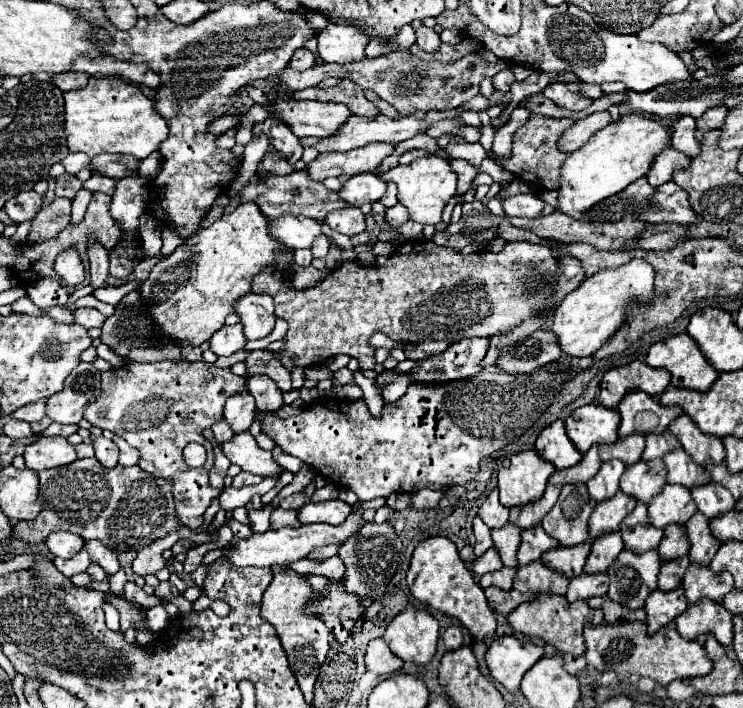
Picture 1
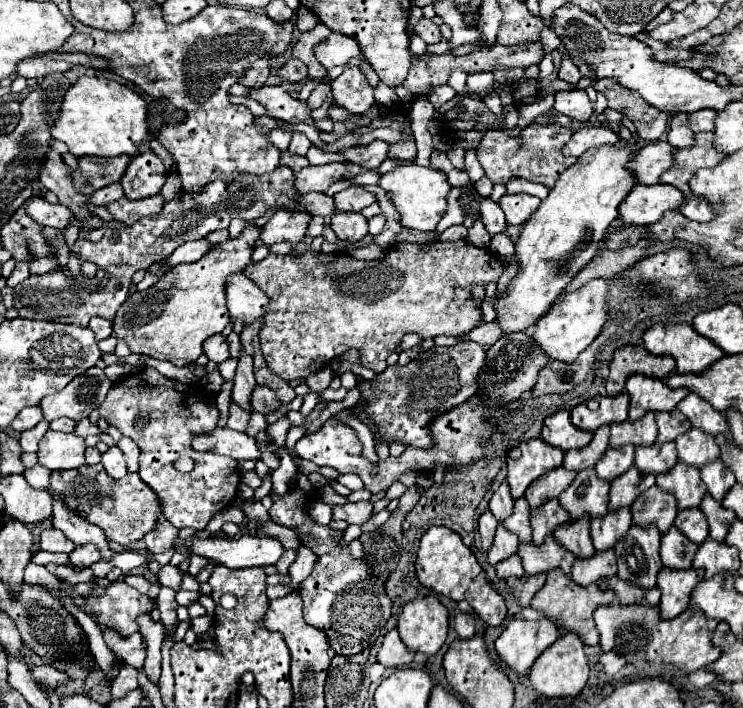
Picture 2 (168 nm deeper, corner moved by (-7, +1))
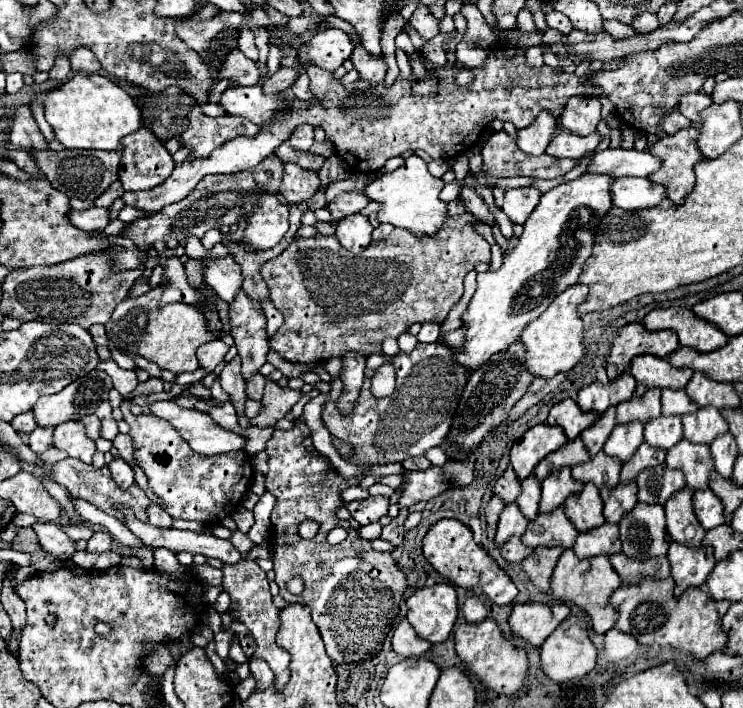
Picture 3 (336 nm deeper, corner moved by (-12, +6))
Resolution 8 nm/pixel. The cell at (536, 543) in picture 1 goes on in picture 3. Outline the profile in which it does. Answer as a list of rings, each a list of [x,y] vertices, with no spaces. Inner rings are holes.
[[[560,469],[556,473],[552,473],[548,479],[544,479],[542,483],[542,499],[540,499],[540,511],[542,513],[552,513],[554,509],[558,509],[560,505],[564,505],[564,501],[570,495],[578,495],[582,491],[580,483],[576,483],[570,477],[570,469]]]

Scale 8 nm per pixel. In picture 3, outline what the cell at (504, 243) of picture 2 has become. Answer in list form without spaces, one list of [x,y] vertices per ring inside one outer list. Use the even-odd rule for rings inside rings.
[[[464,186],[460,192],[459,199],[464,203],[466,210],[481,221],[493,226],[494,217],[489,211],[483,199],[472,187]]]

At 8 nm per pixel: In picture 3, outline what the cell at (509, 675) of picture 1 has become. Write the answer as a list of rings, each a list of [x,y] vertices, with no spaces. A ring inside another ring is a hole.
[[[526,603],[514,605],[508,623],[512,635],[520,637],[532,647],[540,647],[544,639],[568,617],[568,613],[570,609],[564,603],[556,603],[552,607],[542,603]]]

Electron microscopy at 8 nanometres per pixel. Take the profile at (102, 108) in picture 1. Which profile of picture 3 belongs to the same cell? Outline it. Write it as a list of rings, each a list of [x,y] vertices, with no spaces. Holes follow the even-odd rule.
[[[76,73],[62,87],[48,93],[46,121],[52,125],[58,141],[68,149],[120,149],[120,139],[142,127],[142,111],[136,99],[130,97],[112,79],[92,73]]]

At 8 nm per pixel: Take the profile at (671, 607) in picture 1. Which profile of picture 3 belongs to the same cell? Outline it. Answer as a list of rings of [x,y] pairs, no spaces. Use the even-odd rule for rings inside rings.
[[[670,543],[668,559],[674,579],[674,595],[680,597],[690,587],[702,587],[712,567],[716,565],[712,549],[690,549],[678,543]]]

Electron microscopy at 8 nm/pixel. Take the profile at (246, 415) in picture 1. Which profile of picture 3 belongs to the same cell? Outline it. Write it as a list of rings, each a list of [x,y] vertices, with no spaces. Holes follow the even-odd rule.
[[[244,291],[230,305],[230,325],[232,337],[242,359],[242,377],[248,379],[260,371],[266,363],[268,353],[268,335],[266,335],[266,317],[260,303],[248,299]]]

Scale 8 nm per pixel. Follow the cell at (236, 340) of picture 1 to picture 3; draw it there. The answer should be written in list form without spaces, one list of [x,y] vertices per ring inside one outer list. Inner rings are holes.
[[[214,339],[214,341],[208,341],[204,343],[198,351],[196,351],[196,357],[198,357],[198,363],[200,367],[204,367],[206,371],[214,371],[214,367],[224,361],[224,355],[228,353],[228,345],[222,341],[222,339]]]

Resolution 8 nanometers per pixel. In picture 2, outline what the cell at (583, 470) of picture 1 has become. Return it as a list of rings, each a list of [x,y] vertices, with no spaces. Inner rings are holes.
[[[601,426],[599,430],[593,432],[593,440],[585,448],[575,448],[565,452],[563,466],[567,470],[583,470],[583,468],[593,468],[595,462],[605,454],[609,446],[609,426]]]

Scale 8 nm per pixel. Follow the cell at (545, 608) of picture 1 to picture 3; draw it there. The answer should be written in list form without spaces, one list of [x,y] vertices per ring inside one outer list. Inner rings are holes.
[[[566,549],[560,555],[560,561],[558,561],[552,581],[550,581],[552,597],[560,603],[572,603],[572,605],[578,605],[580,609],[584,609],[590,615],[594,633],[606,633],[608,629],[614,627],[618,615],[610,607],[610,595],[618,587],[620,587],[620,577],[612,569],[606,555],[598,555],[592,559],[578,559],[572,549]]]

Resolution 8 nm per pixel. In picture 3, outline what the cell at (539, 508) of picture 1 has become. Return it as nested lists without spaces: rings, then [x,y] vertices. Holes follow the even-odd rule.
[[[574,439],[574,441],[568,441],[564,447],[560,447],[556,453],[550,453],[546,459],[542,459],[534,469],[534,475],[542,483],[552,471],[562,469],[562,467],[580,465],[580,463],[588,461],[588,457],[590,455],[588,455],[584,443],[580,439]]]

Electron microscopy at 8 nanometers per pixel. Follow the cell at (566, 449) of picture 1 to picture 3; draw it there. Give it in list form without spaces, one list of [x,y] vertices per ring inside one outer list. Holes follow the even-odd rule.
[[[564,399],[550,409],[548,425],[562,427],[564,433],[568,435],[568,439],[574,441],[584,429],[592,427],[598,419],[600,419],[598,413],[594,413],[594,411],[584,413],[584,411],[580,411],[580,407],[572,399]]]

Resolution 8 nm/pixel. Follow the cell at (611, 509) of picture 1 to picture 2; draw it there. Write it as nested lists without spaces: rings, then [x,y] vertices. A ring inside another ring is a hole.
[[[631,466],[625,474],[617,476],[611,482],[611,502],[609,502],[609,510],[619,510],[623,506],[631,506],[631,502],[645,492],[647,488],[651,488],[655,484],[655,476],[653,474],[641,474],[637,470],[637,466]]]

